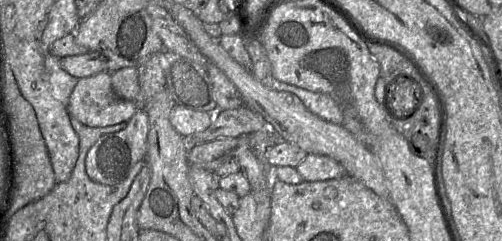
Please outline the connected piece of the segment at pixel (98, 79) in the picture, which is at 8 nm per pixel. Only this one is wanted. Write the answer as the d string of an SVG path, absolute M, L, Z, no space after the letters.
M111 73L80 78L68 102L70 118L89 127L106 127L128 122L138 104L120 98L112 88Z

